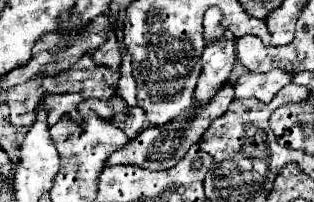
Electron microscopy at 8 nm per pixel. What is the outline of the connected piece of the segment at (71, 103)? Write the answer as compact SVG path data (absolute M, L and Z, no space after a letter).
M65 93L65 95L45 95L45 111L47 111L47 121L49 127L55 125L63 115L67 115L69 119L75 119L77 123L83 123L83 119L73 113L77 111L79 103L83 101L83 97L79 93Z

